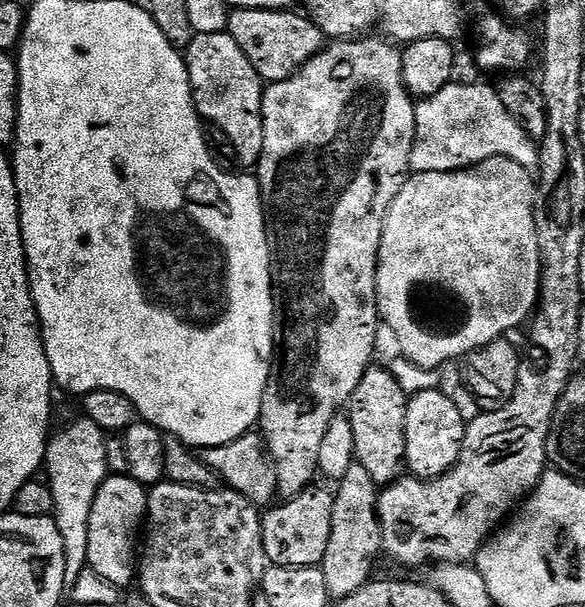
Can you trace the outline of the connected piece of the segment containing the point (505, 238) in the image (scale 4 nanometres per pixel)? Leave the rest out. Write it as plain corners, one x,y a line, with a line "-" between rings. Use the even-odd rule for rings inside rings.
493,157
489,161
481,161
476,167
464,167
462,171
412,174
403,184
387,214
379,246
379,268
375,278
382,322
386,330
388,327
399,338
399,343
403,346
402,358
422,367
439,369
442,368
442,363
447,363
450,359
462,360
472,351
489,345
495,339
510,336
514,327
521,326
523,322
524,326
532,318
539,301
539,274
543,271
535,220
536,194
537,183
532,172
526,171
521,165
517,165
517,161
506,157

